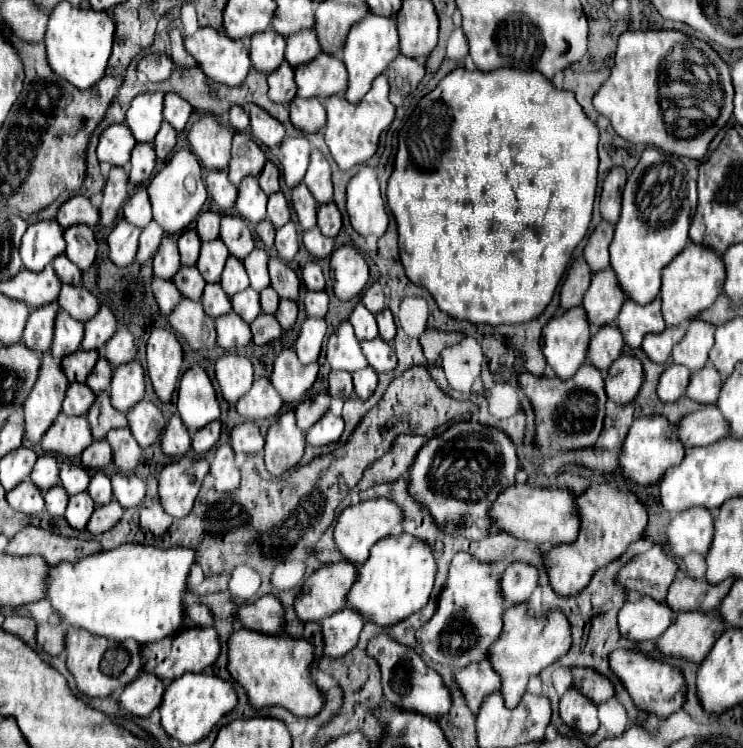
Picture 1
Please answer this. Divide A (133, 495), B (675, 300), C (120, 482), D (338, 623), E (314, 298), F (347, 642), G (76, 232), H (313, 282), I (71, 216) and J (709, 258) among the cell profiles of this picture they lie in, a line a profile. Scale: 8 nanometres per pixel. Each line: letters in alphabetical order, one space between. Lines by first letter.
A C
B J
D F
E
G
H
I

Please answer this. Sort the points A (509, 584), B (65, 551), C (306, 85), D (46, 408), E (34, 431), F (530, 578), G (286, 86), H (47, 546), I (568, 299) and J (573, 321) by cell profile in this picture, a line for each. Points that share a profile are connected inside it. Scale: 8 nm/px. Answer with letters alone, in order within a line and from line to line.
A F
B H
C
D E
G
I
J

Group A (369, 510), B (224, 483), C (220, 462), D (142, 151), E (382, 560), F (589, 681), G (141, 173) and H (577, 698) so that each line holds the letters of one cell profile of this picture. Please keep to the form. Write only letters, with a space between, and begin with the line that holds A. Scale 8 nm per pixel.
A
B C
D G
E
F
H

